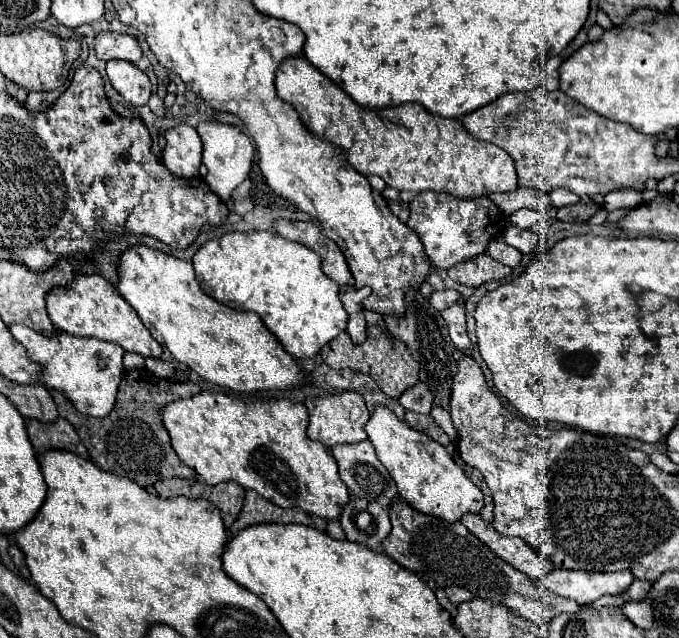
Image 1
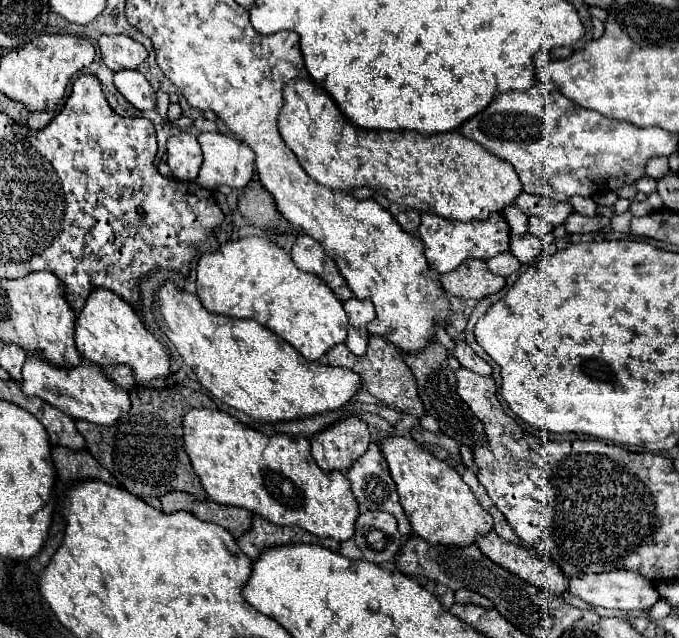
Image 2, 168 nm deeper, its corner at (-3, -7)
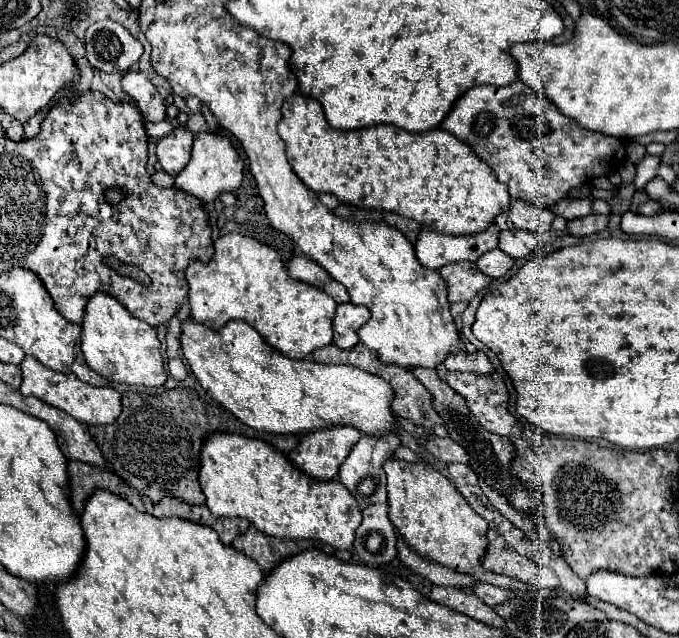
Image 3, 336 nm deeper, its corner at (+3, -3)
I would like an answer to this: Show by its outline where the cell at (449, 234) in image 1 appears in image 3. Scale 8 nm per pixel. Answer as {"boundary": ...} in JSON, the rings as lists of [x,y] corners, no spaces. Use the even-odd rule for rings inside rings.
{"boundary":[[[491,224],[485,232],[469,236],[447,236],[425,226],[415,242],[415,256],[431,270],[439,270],[451,262],[477,262],[479,256],[497,248],[497,234],[499,228],[495,224]]]}

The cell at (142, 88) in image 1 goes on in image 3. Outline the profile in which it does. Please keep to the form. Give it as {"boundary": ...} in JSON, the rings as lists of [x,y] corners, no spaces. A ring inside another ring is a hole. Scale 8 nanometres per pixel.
{"boundary":[[[127,72],[123,76],[123,90],[133,98],[145,122],[165,120],[165,100],[143,72]]]}

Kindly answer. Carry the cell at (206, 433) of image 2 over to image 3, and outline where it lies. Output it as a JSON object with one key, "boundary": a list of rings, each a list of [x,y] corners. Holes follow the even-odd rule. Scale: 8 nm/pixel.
{"boundary":[[[217,432],[205,438],[199,484],[215,516],[247,518],[259,532],[283,540],[319,540],[337,550],[351,550],[361,510],[339,480],[313,480],[269,444],[239,434]]]}

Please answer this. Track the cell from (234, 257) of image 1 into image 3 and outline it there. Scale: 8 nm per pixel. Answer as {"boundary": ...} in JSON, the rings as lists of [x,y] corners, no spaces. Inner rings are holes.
{"boundary":[[[221,236],[215,242],[213,258],[207,264],[193,262],[185,278],[191,318],[205,328],[221,328],[231,320],[243,320],[253,326],[271,348],[295,360],[305,358],[333,340],[335,300],[311,284],[291,280],[279,252],[251,236]]]}

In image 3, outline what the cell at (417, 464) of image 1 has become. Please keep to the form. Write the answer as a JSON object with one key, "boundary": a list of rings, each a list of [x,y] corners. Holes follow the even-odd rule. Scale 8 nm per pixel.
{"boundary":[[[395,458],[385,462],[385,474],[389,520],[409,548],[413,548],[417,554],[421,554],[421,558],[429,562],[439,562],[441,566],[469,574],[477,582],[489,582],[505,588],[503,576],[487,572],[481,566],[489,544],[487,522],[479,518],[475,510],[471,510],[467,500],[451,486],[443,474],[427,468],[423,463],[409,464]]]}

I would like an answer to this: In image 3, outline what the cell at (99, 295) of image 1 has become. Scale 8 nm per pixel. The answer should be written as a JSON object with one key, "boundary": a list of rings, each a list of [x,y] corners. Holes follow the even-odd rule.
{"boundary":[[[99,292],[87,302],[81,332],[81,350],[89,368],[93,368],[99,376],[121,384],[163,386],[167,374],[159,346],[161,344],[157,340],[155,328],[131,316],[117,300],[111,300],[109,294]]]}

